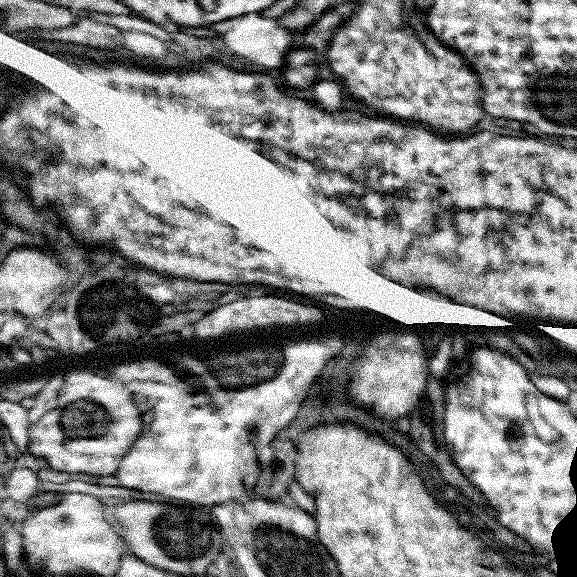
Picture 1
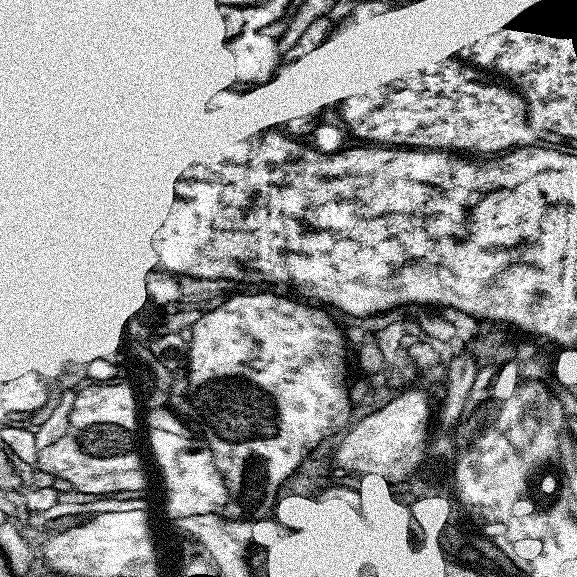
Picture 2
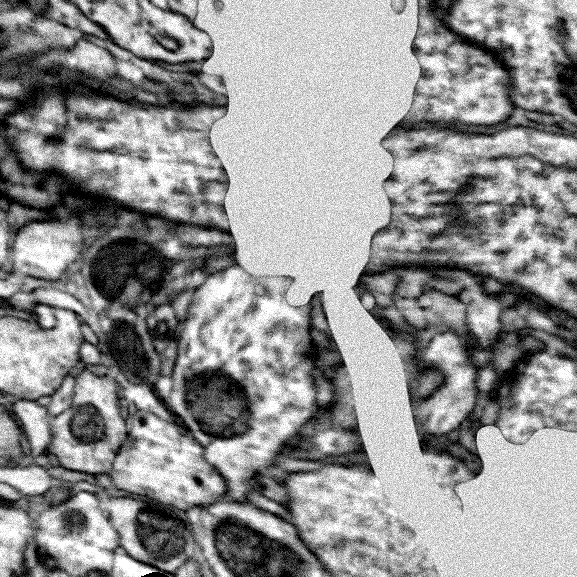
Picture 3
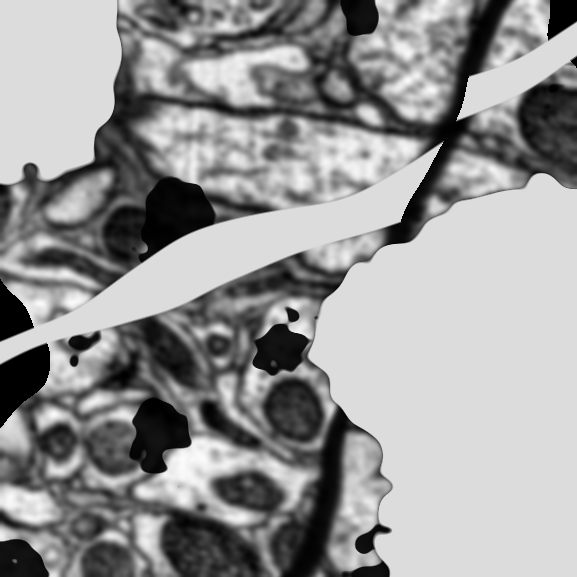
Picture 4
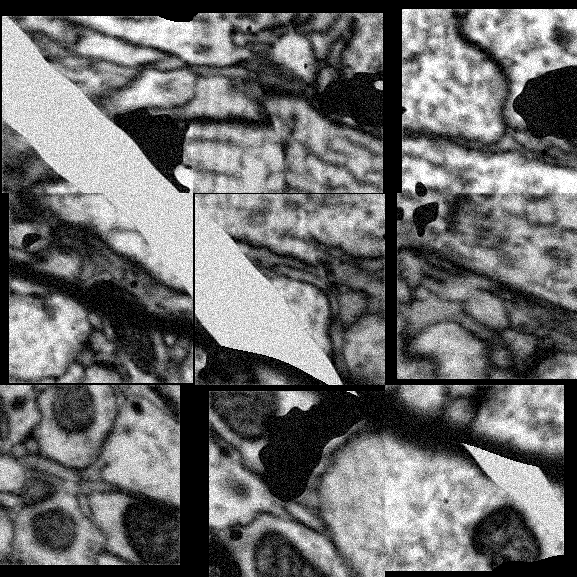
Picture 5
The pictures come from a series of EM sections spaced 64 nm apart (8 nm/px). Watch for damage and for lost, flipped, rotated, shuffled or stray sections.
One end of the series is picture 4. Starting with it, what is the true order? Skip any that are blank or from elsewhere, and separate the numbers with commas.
4, 5, 3, 1, 2

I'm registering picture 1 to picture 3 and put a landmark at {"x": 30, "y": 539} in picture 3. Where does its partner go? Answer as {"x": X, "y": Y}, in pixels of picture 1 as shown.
{"x": 13, "y": 543}

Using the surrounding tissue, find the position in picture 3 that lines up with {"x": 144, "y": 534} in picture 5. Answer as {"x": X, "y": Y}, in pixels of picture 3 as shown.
{"x": 147, "y": 532}

